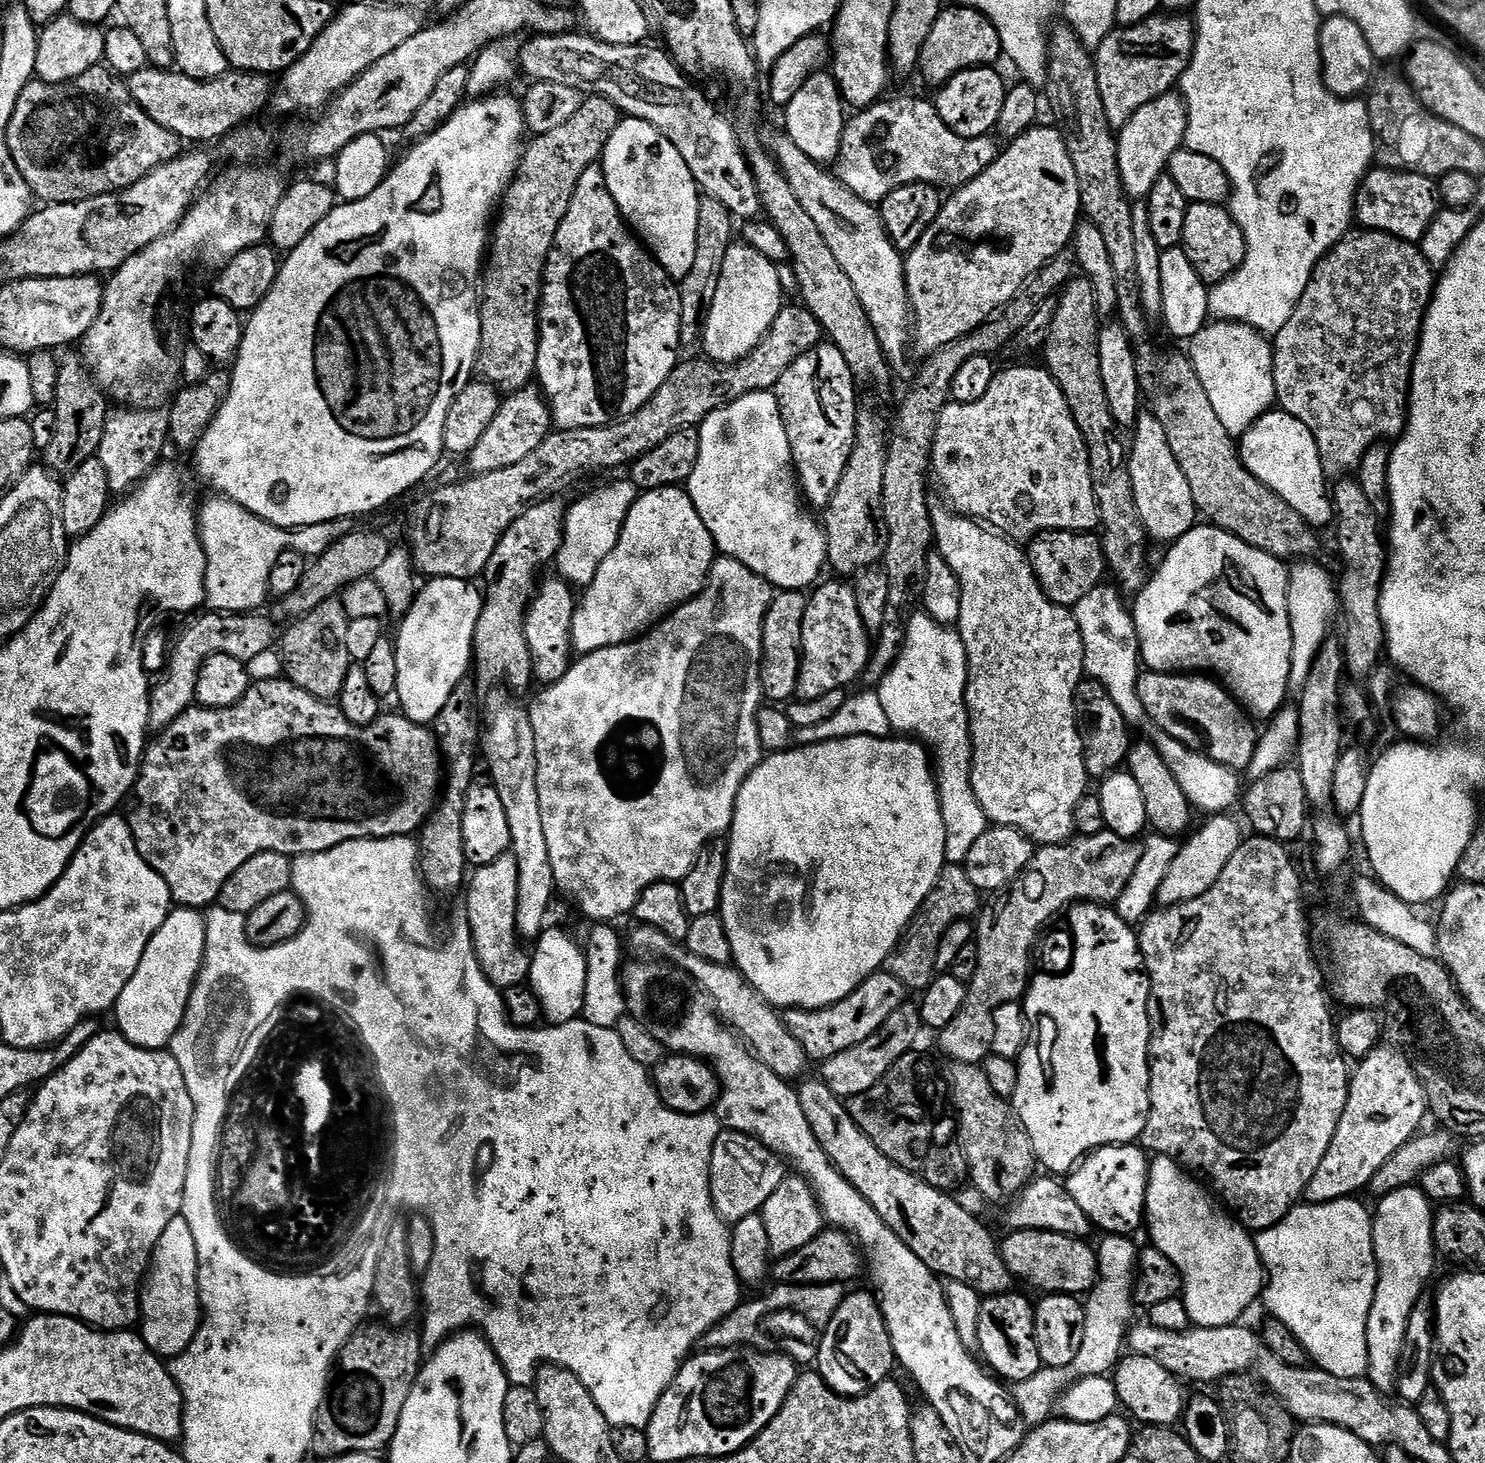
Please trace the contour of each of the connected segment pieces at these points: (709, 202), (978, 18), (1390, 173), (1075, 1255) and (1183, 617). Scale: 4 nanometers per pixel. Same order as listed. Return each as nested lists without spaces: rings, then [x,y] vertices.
[[[704,196],[698,206],[698,246],[694,246],[694,266],[690,266],[690,274],[686,274],[684,280],[679,281],[680,289],[680,347],[688,350],[701,343],[704,327],[710,314],[710,306],[714,306],[714,294],[718,294],[718,278],[722,278],[722,266],[726,263],[726,250],[734,243],[732,236],[732,224],[734,217],[732,211],[722,202],[718,202],[710,196]]]
[[[959,6],[945,7],[940,13],[938,22],[930,29],[930,34],[926,34],[926,46],[922,46],[920,55],[919,75],[924,75],[924,80],[933,86],[945,84],[954,74],[958,74],[967,68],[983,68],[995,65],[996,59],[1001,59],[1002,49],[998,30],[990,22],[990,18],[983,16],[976,8],[961,8]]]
[[[1376,166],[1369,171],[1356,193],[1354,220],[1361,229],[1385,232],[1419,245],[1436,215],[1441,212],[1440,186],[1433,177],[1424,176],[1421,172],[1396,170],[1392,166]]]
[[[1022,1230],[1021,1232],[1009,1231],[1005,1240],[999,1241],[1000,1253],[1010,1270],[1010,1274],[1017,1281],[1025,1280],[1032,1288],[1041,1288],[1044,1294],[1054,1292],[1067,1292],[1081,1294],[1088,1292],[1092,1287],[1097,1287],[1100,1264],[1096,1260],[1096,1248],[1088,1245],[1087,1239],[1078,1236],[1067,1236],[1057,1232],[1043,1232],[1042,1230]]]
[[[1215,526],[1191,528],[1167,552],[1168,557],[1161,562],[1160,569],[1149,575],[1148,583],[1135,597],[1134,615],[1143,667],[1154,672],[1211,674],[1222,681],[1253,717],[1275,716],[1285,707],[1287,700],[1284,699],[1290,693],[1292,635],[1286,602],[1288,568],[1285,561]]]

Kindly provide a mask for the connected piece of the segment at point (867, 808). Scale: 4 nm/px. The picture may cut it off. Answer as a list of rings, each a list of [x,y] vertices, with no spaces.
[[[846,737],[841,740],[822,741],[821,744],[806,745],[804,747],[793,746],[785,752],[773,752],[765,755],[760,761],[760,765],[742,782],[738,790],[736,799],[736,809],[732,819],[732,827],[726,836],[726,847],[728,850],[728,865],[726,874],[722,882],[722,894],[720,895],[720,911],[718,913],[720,921],[726,926],[726,938],[730,938],[730,950],[735,967],[743,976],[751,982],[756,993],[767,1000],[769,1004],[780,1010],[790,1008],[825,1008],[834,1002],[842,1002],[851,992],[866,978],[870,978],[874,973],[881,971],[888,963],[888,955],[896,948],[896,943],[904,934],[904,929],[908,927],[910,921],[916,916],[916,911],[924,904],[924,899],[932,893],[938,882],[938,874],[945,866],[944,855],[946,854],[946,822],[942,822],[942,806],[940,805],[940,795],[936,789],[936,774],[933,761],[928,761],[929,749],[923,743],[912,738],[904,740],[894,740],[895,738],[884,739],[882,737]]]

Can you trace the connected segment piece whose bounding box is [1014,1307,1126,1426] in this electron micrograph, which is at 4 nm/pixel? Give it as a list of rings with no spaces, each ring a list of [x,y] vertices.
[[[1104,1308],[1087,1309],[1088,1321],[1086,1322],[1086,1338],[1082,1338],[1082,1350],[1074,1357],[1074,1362],[1065,1368],[1041,1367],[1034,1378],[1023,1380],[1015,1385],[1014,1399],[1016,1407],[1019,1408],[1021,1416],[1024,1417],[1025,1425],[1035,1426],[1043,1424],[1045,1420],[1053,1415],[1058,1404],[1058,1397],[1069,1384],[1075,1384],[1084,1376],[1108,1376],[1122,1359],[1122,1351],[1126,1344],[1126,1336],[1122,1331],[1116,1332],[1116,1320],[1108,1316]]]

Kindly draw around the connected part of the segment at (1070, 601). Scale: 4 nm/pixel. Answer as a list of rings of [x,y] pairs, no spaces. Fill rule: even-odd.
[[[1043,532],[1028,546],[1032,572],[1048,600],[1074,608],[1083,595],[1097,587],[1106,574],[1103,541],[1095,533]]]

